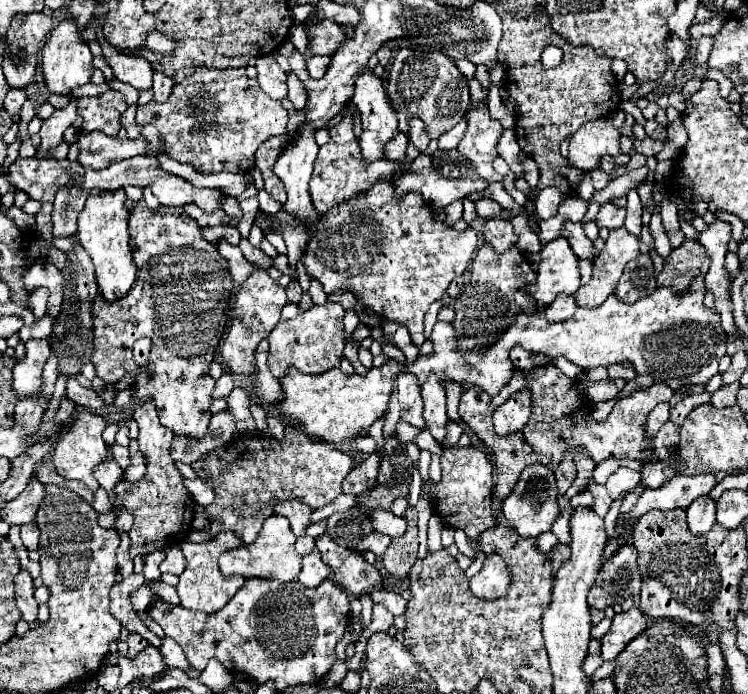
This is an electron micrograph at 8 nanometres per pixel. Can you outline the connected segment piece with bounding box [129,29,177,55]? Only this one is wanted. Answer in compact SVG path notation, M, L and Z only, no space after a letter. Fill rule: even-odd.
M155 29L145 39L145 45L141 45L141 49L135 49L129 55L141 55L143 49L147 49L151 53L157 53L157 55L169 55L169 53L173 53L173 49L177 49L177 41L171 41L169 35L165 35L165 33L161 33L161 31Z

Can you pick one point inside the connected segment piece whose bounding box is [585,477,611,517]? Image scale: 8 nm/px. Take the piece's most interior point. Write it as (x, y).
(601, 500)

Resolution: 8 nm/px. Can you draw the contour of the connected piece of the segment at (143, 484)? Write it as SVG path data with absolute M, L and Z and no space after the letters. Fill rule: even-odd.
M143 401L139 405L135 405L133 419L139 425L137 443L139 443L139 449L141 449L145 461L147 461L147 473L137 483L120 481L114 488L121 503L127 509L131 509L133 517L135 517L133 529L129 531L129 537L131 537L129 555L131 557L147 555L147 553L153 553L159 549L167 549L173 543L185 541L191 531L191 521L193 521L193 513L195 513L195 501L183 485L185 477L179 473L175 461L171 457L173 433L159 423L153 401ZM149 545L153 545L155 549L149 549Z

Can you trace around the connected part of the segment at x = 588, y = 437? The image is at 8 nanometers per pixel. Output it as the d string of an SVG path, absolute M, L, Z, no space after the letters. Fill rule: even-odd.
M549 364L544 368L537 367L529 379L523 377L521 371L513 373L505 389L501 389L499 397L489 397L483 389L467 389L459 401L459 415L461 419L475 431L475 435L485 441L485 445L495 453L495 467L497 467L497 485L493 497L493 511L495 515L501 511L503 499L511 493L513 485L519 479L519 473L531 463L543 463L555 471L557 463L563 457L563 451L569 447L585 447L595 463L603 459L643 459L651 461L653 443L645 443L645 427L647 415L659 403L669 401L673 389L665 383L655 383L647 389L637 389L629 397L619 399L615 409L609 413L607 421L597 423L589 417L591 407L585 393L579 391L577 381L567 379L555 365ZM517 389L531 389L533 399L533 413L527 425L509 435L497 435L491 423L491 413L495 407L501 406Z

